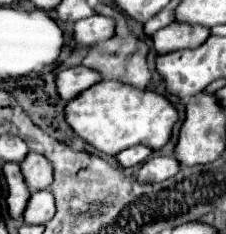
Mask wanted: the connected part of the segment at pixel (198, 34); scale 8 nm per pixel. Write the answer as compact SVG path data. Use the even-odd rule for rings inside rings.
M170 23L168 27L162 27L152 35L154 49L162 53L178 51L178 49L194 49L202 45L210 37L210 29L202 25L192 25L192 23Z

